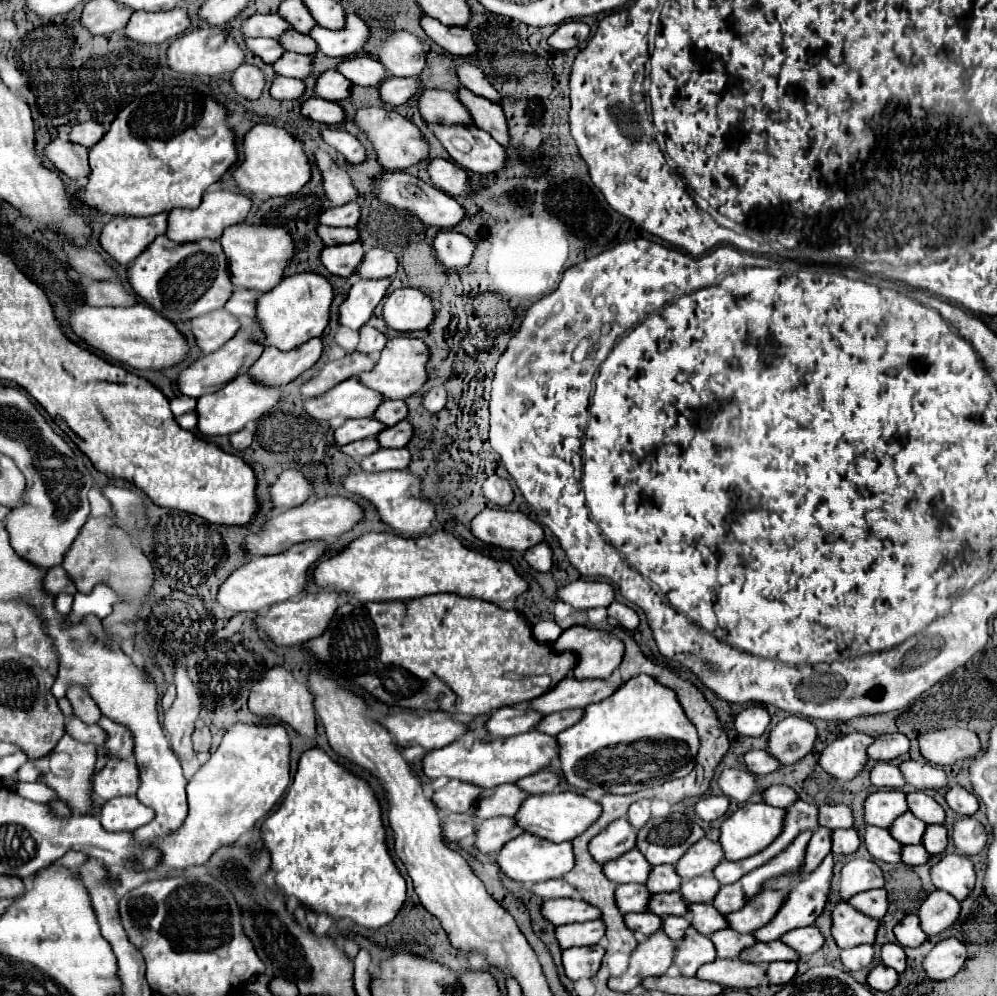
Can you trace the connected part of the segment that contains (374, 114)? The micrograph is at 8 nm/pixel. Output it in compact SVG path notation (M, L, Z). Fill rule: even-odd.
M383 107L361 109L361 111L357 111L355 121L369 135L369 139L377 151L379 163L389 171L399 171L399 169L403 171L429 157L429 143L425 141L425 135L409 119L405 119L403 115L399 115L393 109L383 109Z

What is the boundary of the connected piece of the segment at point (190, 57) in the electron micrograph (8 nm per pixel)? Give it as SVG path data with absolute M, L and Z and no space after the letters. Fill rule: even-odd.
M201 27L195 31L185 33L183 37L175 39L167 51L167 63L177 73L189 73L189 75L221 75L225 71L233 73L245 59L243 47L237 45L237 41L219 27Z

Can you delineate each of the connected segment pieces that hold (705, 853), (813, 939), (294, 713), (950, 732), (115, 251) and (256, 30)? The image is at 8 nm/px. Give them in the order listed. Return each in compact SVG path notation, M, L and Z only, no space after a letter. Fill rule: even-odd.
M705 837L699 843L695 843L683 855L683 859L679 859L675 869L683 879L693 879L711 873L721 861L723 861L723 847L719 847L719 841L711 841Z
M811 925L797 931L789 931L787 935L783 935L783 943L793 947L799 955L811 955L823 947L823 933L819 931L819 927Z
M283 665L271 667L271 671L267 671L267 675L263 675L263 679L259 679L251 687L249 709L253 713L257 713L257 715L263 715L263 717L271 715L275 721L279 721L283 725L291 725L293 729L297 729L305 737L313 737L315 735L313 695L309 693L309 689L303 683L297 683L293 679L293 675Z
M941 729L919 737L921 755L935 765L955 765L959 761L971 761L981 755L981 743L977 733L969 729Z
M163 211L163 215L151 215L147 219L125 215L113 217L101 231L101 245L119 263L127 265L139 253L143 253L157 235L163 235L167 231L167 217L167 211Z
M279 13L253 15L241 27L245 37L275 37L275 39L283 35L283 31L287 29L291 29L291 25Z

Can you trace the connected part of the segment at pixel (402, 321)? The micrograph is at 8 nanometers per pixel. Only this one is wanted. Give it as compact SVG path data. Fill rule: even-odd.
M403 287L389 293L383 305L385 323L397 331L427 329L435 321L431 297L415 287Z

